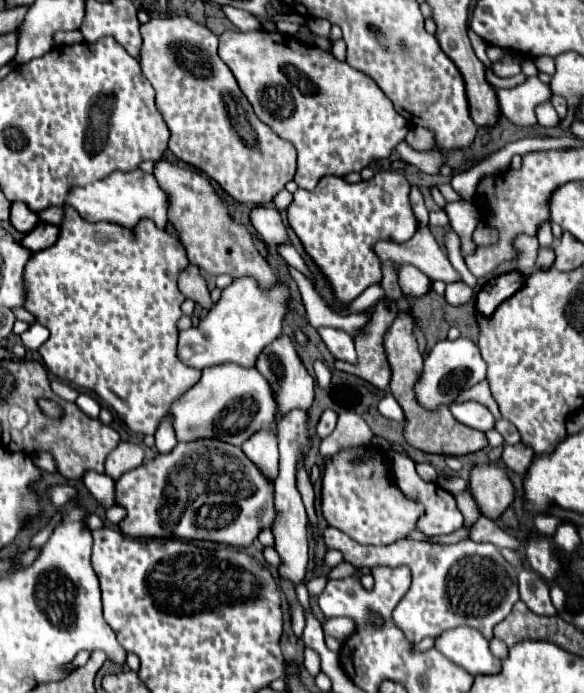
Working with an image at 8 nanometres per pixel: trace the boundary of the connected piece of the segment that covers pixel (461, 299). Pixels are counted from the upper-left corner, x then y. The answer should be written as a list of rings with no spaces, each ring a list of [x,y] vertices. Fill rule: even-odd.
[[[458,281],[458,283],[450,283],[446,287],[446,301],[450,305],[462,305],[462,303],[468,303],[472,297],[472,289],[464,283],[464,281]]]

